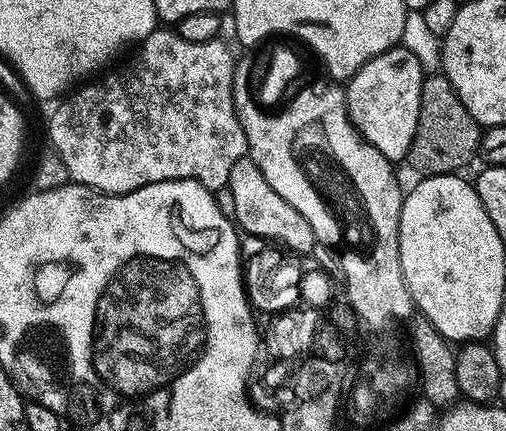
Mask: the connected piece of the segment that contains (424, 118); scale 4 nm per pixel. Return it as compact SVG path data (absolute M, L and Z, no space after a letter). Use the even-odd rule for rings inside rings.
M430 74L422 81L420 94L420 118L414 141L410 147L408 164L418 171L419 177L448 176L463 171L462 167L480 152L483 129L468 114L464 102L452 90L448 78Z

